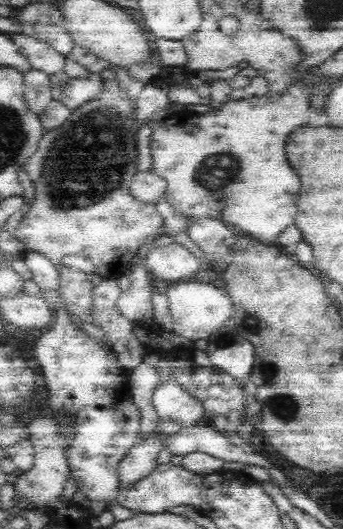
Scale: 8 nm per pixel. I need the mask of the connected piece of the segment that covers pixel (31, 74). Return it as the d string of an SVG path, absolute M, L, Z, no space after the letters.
M30 69L24 73L25 81L25 103L28 109L41 117L48 109L49 103L53 100L51 89L49 89L49 75L37 69Z

